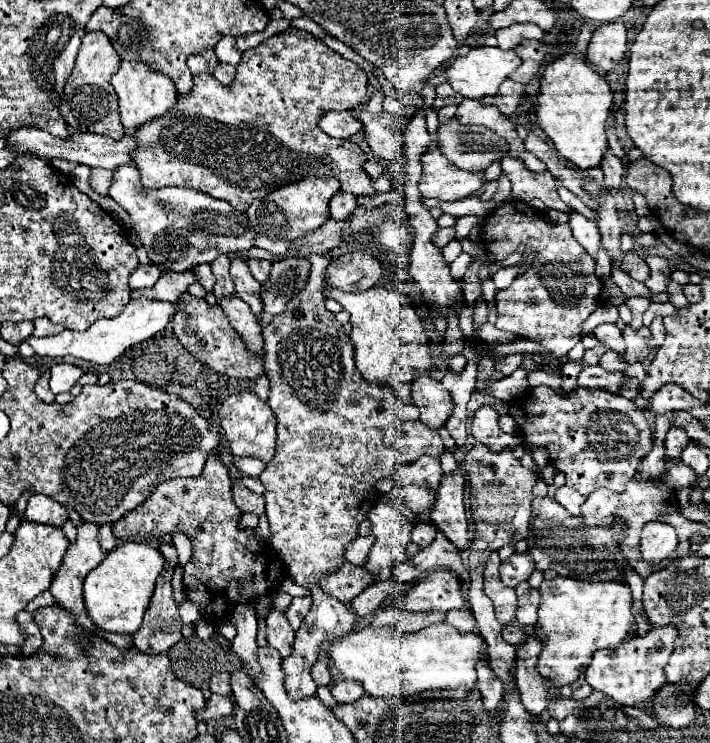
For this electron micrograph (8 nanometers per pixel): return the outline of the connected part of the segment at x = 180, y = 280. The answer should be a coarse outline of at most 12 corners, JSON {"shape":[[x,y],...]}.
{"shape":[[168,272],[130,298],[176,302],[196,282],[190,272]]}

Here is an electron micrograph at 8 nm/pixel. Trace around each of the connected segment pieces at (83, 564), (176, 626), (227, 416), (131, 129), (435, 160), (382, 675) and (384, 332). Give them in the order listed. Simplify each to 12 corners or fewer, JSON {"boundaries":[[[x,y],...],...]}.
{"boundaries":[[[94,522],[78,526],[50,584],[78,626],[94,632],[82,582],[106,558]],[[160,542],[166,568],[142,626],[132,634],[144,654],[160,654],[180,638],[172,590],[176,548]],[[254,392],[232,394],[220,408],[234,456],[270,462],[276,418]],[[142,62],[112,76],[126,134],[176,106],[174,82]],[[436,148],[422,156],[420,192],[446,202],[476,194],[484,172],[466,172]],[[362,628],[330,646],[366,694],[474,690],[480,634]],[[332,289],[350,314],[356,368],[398,386],[432,368],[408,296]]]}

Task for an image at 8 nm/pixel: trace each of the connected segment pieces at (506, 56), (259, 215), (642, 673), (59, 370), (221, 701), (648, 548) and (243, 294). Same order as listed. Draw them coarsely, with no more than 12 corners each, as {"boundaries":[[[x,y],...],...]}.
{"boundaries":[[[482,46],[454,58],[450,86],[464,98],[496,94],[522,58]],[[304,178],[246,210],[254,246],[286,254],[330,218],[340,182]],[[676,626],[602,648],[586,682],[618,704],[666,682]],[[72,364],[50,368],[50,390],[68,392],[84,372]],[[212,694],[198,720],[214,720],[234,710],[232,696]],[[648,522],[642,528],[640,552],[660,564],[678,548],[670,524]],[[230,252],[230,276],[236,294],[254,314],[262,314],[260,284],[248,262]]]}

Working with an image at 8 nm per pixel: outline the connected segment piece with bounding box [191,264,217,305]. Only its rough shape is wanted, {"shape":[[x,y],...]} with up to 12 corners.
{"shape":[[201,264],[191,269],[196,280],[206,290],[206,302],[214,300],[215,278],[209,264]]}

